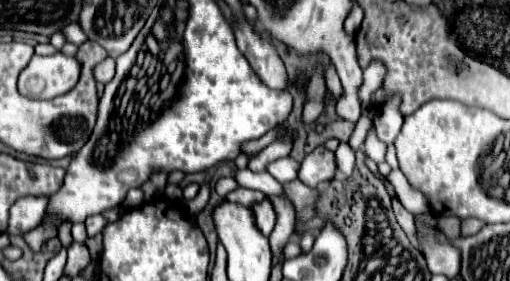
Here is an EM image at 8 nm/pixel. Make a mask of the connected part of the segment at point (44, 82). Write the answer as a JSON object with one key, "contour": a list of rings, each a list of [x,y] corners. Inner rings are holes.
{"contour":[[[34,54],[28,66],[20,72],[18,90],[22,96],[36,100],[50,100],[68,90],[72,90],[78,82],[80,64],[74,56],[52,54],[38,56]]]}

